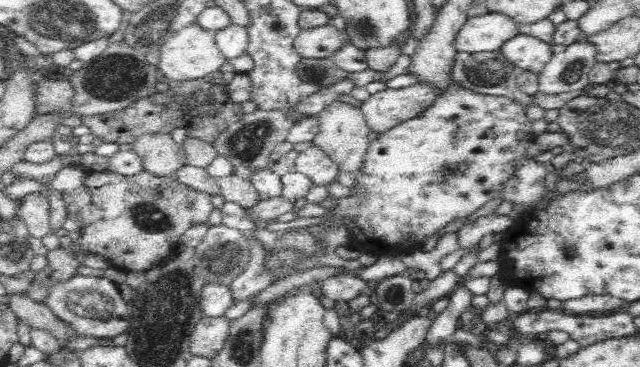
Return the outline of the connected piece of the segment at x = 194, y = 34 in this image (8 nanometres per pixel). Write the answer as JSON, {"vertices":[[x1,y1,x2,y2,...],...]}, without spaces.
{"vertices":[[195,22,181,28,172,38,166,39,159,51,160,59,155,65,158,74,166,80,176,82,201,80,204,76,216,72,227,61,215,43,215,32,202,30]]}

